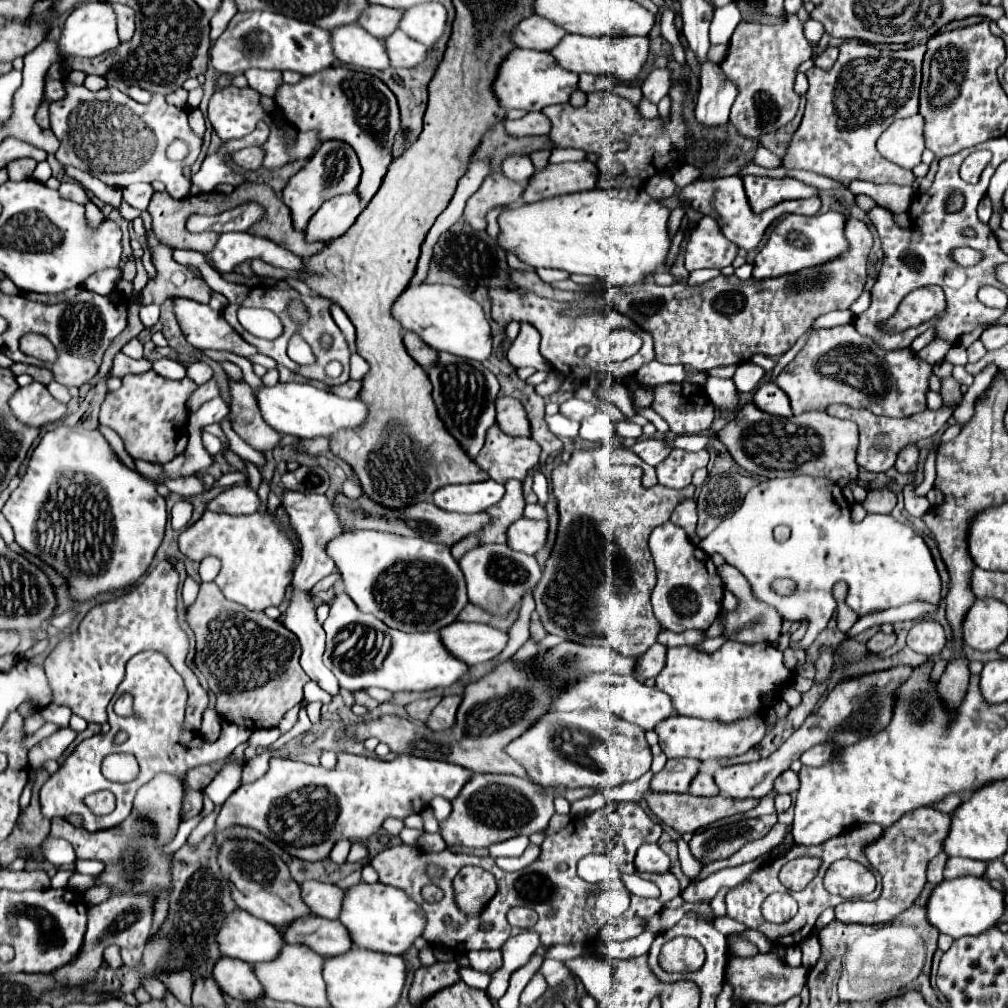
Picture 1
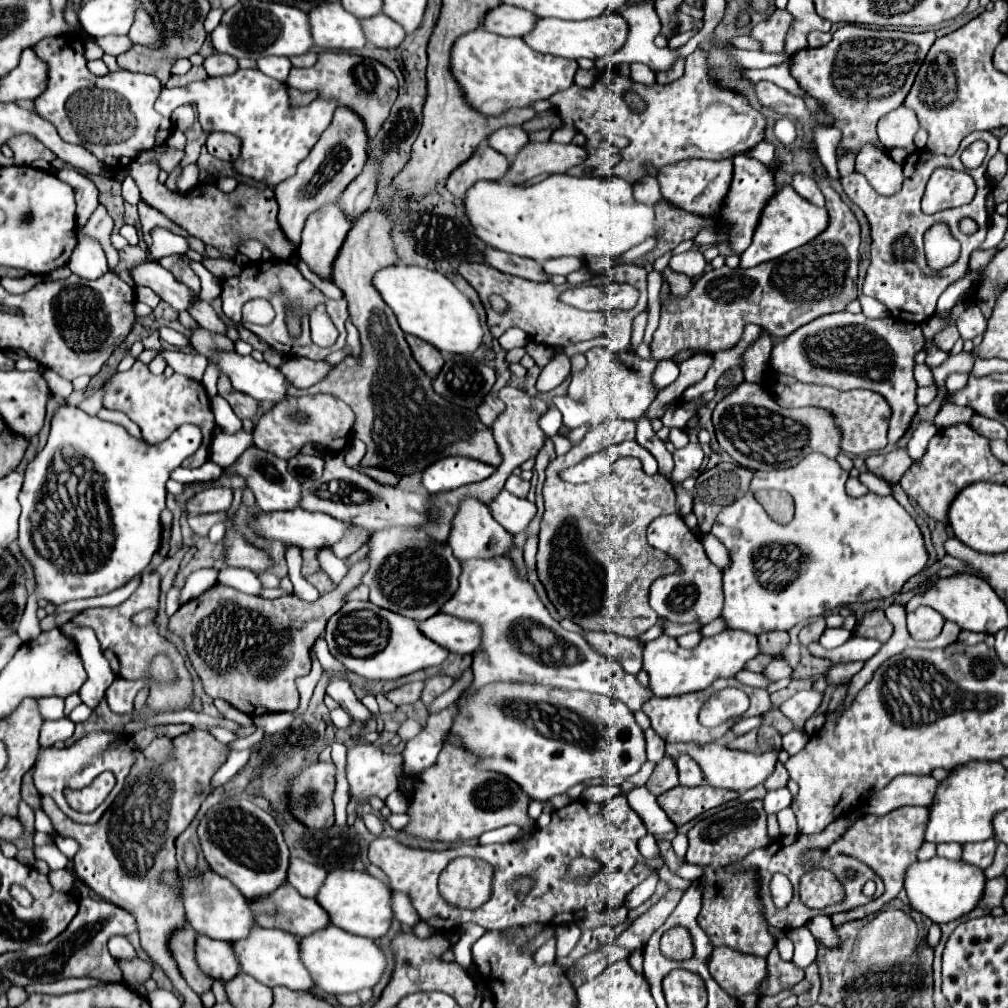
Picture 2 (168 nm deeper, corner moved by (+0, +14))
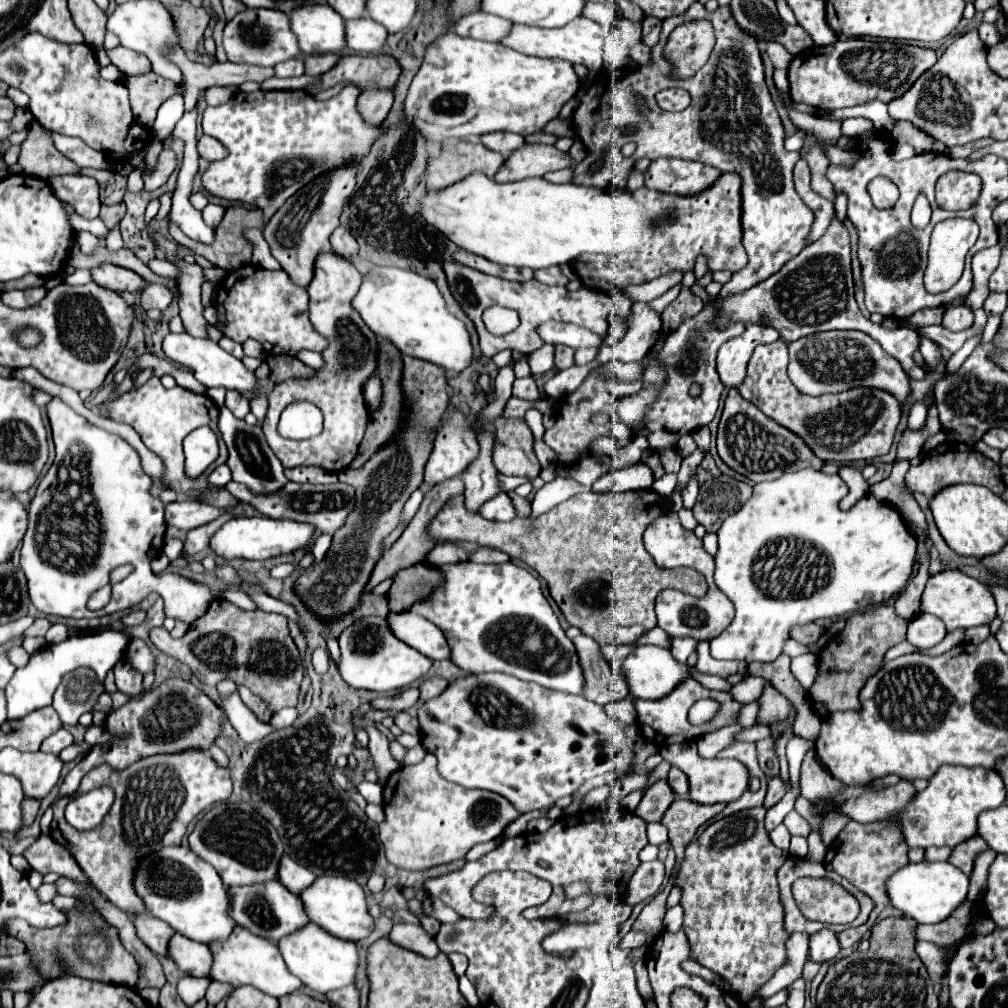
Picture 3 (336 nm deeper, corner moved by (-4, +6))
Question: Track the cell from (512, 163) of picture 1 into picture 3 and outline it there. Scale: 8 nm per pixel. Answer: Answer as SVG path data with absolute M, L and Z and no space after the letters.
M491 132L491 134L481 136L481 144L485 144L493 152L509 156L511 152L519 150L525 144L525 138L511 132Z

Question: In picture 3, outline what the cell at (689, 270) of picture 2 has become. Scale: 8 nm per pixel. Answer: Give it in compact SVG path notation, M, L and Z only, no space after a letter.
M675 284L675 286L673 286L673 288L669 288L663 296L659 296L657 300L653 300L653 302L651 302L651 308L655 308L657 312L663 312L663 310L665 310L665 308L667 308L667 306L669 306L677 296L679 296L681 288L683 288L681 284Z

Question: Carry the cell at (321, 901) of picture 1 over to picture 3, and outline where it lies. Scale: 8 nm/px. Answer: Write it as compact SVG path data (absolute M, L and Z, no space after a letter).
M289 856L281 858L279 864L279 882L289 888L293 894L303 892L303 888L309 888L315 882L315 874L309 872L305 866L293 862Z

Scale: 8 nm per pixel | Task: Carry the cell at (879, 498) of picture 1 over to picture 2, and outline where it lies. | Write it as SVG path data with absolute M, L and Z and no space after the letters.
M897 448L897 450L887 452L887 454L871 454L871 456L867 456L865 464L873 474L885 478L889 484L895 484L895 482L899 482L903 472L913 462L911 462L911 458L907 454L907 448Z

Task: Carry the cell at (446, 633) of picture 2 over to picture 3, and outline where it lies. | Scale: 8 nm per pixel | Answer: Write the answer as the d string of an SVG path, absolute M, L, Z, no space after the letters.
M403 612L403 614L389 614L391 628L395 630L395 636L409 644L411 648L417 648L431 660L449 660L451 648L447 644L447 638L443 632L429 622L427 618L415 614L415 612Z

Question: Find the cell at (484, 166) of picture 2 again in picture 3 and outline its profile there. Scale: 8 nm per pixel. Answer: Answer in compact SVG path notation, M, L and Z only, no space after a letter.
M445 144L441 148L441 156L429 158L427 188L433 192L449 188L451 184L457 184L473 172L483 172L485 176L493 178L503 162L505 158L499 152L483 148L483 144Z

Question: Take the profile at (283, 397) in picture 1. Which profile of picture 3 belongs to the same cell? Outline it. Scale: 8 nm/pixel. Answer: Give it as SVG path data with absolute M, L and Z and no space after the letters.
M187 332L183 334L167 334L163 340L163 352L169 360L187 366L193 370L195 378L205 384L207 388L225 388L225 390L237 390L243 396L249 394L257 394L259 392L259 380L255 376L253 370L247 370L241 360L237 360L235 356L231 356L229 352L225 352L217 342L213 340L201 340L201 338L193 338Z

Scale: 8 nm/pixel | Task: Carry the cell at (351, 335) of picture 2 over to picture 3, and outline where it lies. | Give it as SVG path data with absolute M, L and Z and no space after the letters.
M371 375L364 383L363 397L367 405L371 408L377 408L381 401L381 381Z

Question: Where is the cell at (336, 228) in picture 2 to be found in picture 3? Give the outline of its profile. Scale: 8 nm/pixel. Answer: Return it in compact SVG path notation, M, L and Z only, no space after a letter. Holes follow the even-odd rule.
M321 252L315 260L315 276L307 286L309 292L309 318L323 336L329 338L329 348L323 352L325 366L317 370L311 380L287 380L277 384L269 394L269 408L263 420L263 434L267 444L281 460L285 468L295 466L319 466L329 472L337 472L347 468L357 456L359 442L365 434L365 426L369 420L367 406L363 400L363 382L367 376L375 372L377 356L375 356L375 334L365 326L361 316L351 308L351 298L357 294L361 286L363 274L353 266L351 260L343 260L343 256L335 256L335 252ZM307 400L321 408L325 426L317 438L311 440L287 440L277 434L277 422L281 410L291 402Z

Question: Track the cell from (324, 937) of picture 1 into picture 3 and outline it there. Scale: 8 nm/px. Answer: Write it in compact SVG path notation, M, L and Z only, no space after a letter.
M271 880L265 884L253 884L253 886L245 886L245 888L239 888L239 886L229 888L229 896L231 896L231 908L229 908L231 918L239 926L249 928L249 932L253 932L261 938L267 938L271 942L279 942L283 936L287 936L311 922L301 904L301 898L291 894L287 888L283 888L283 884L279 884L279 880Z

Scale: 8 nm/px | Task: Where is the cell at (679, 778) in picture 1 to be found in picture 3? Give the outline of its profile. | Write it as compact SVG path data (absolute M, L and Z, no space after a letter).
M657 780L653 786L649 786L643 794L643 800L639 802L635 814L641 816L647 822L655 822L661 820L665 810L671 806L671 802L675 800L675 792L671 792L671 786L667 784L667 780Z

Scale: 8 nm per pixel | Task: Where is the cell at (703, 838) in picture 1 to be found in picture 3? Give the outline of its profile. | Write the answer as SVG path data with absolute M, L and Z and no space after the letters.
M763 806L751 808L707 826L705 832L699 838L691 840L691 844L687 846L685 862L677 878L677 886L683 888L683 928L691 944L691 958L717 972L729 984L731 994L745 1004L763 984L767 984L767 980L771 980L773 972L785 962L785 940L789 938L789 934L783 930L783 906L779 902L775 878L777 868L789 854L779 850L769 840L763 824L765 812L767 810Z

